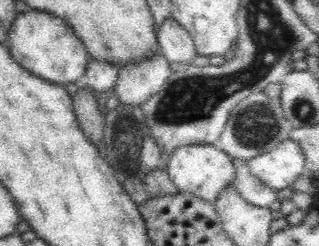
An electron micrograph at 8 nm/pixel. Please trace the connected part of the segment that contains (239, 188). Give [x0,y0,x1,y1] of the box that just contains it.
[231,158,276,208]

